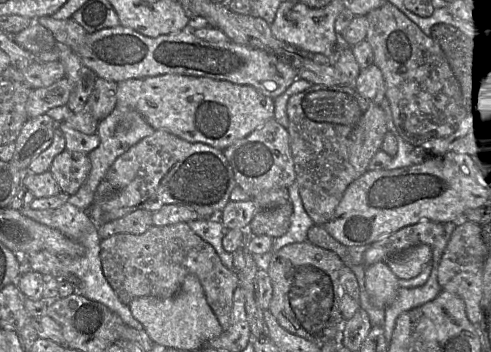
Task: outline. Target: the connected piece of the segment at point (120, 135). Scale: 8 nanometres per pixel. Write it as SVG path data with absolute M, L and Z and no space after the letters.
M116 106L106 118L99 122L96 133L100 137L100 143L97 148L89 153L91 171L85 183L80 187L76 194L70 196L68 202L79 209L88 211L93 203L94 195L99 183L115 160L140 140L153 134L154 131L154 128L151 127L136 110L128 107Z

